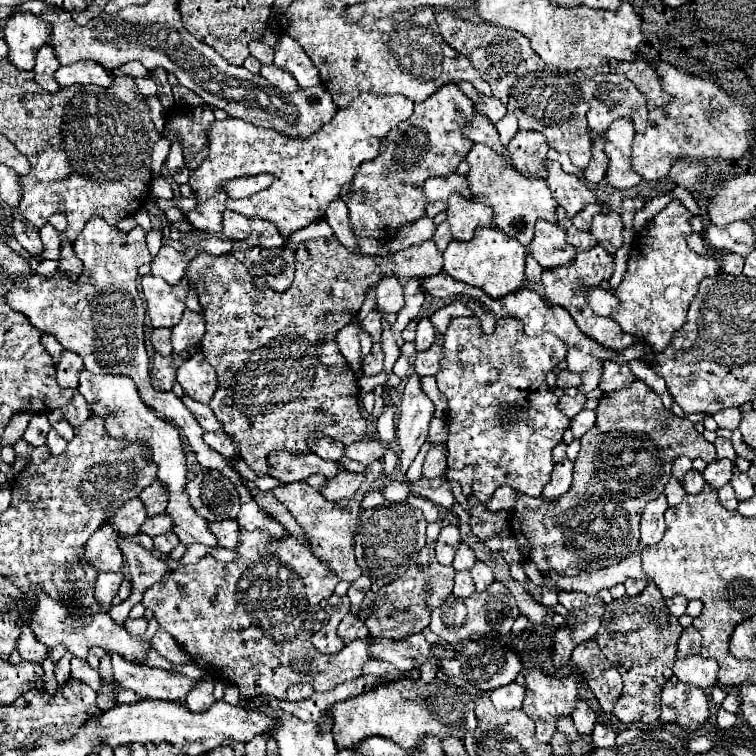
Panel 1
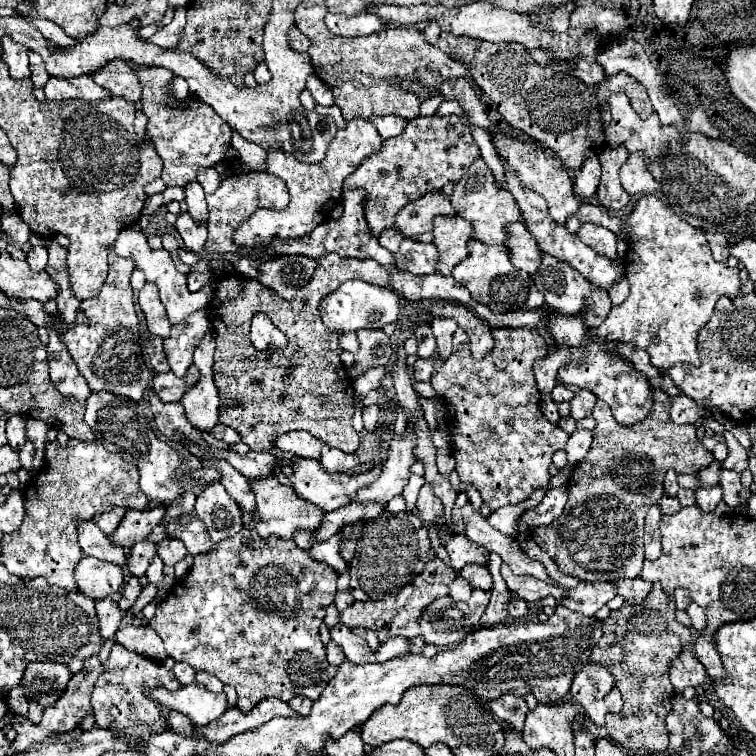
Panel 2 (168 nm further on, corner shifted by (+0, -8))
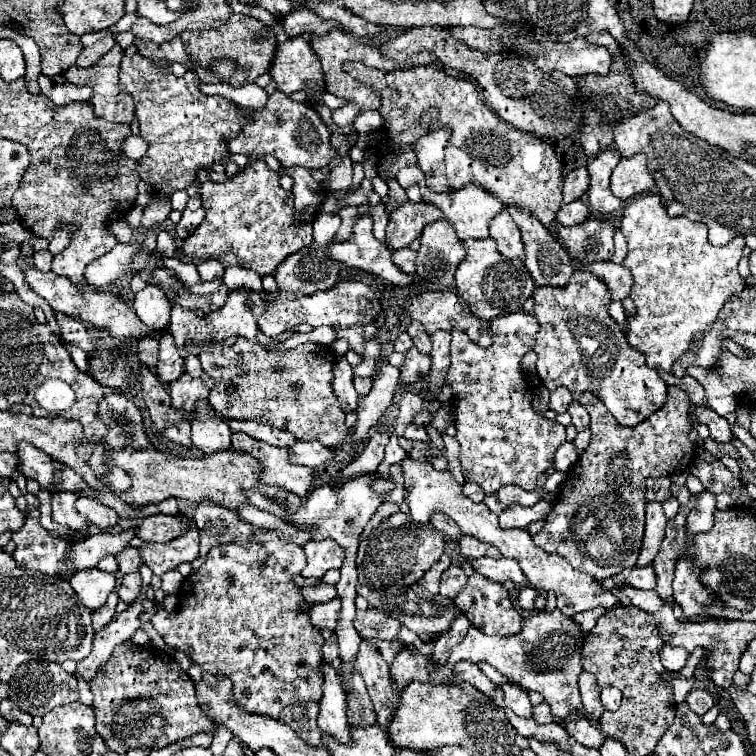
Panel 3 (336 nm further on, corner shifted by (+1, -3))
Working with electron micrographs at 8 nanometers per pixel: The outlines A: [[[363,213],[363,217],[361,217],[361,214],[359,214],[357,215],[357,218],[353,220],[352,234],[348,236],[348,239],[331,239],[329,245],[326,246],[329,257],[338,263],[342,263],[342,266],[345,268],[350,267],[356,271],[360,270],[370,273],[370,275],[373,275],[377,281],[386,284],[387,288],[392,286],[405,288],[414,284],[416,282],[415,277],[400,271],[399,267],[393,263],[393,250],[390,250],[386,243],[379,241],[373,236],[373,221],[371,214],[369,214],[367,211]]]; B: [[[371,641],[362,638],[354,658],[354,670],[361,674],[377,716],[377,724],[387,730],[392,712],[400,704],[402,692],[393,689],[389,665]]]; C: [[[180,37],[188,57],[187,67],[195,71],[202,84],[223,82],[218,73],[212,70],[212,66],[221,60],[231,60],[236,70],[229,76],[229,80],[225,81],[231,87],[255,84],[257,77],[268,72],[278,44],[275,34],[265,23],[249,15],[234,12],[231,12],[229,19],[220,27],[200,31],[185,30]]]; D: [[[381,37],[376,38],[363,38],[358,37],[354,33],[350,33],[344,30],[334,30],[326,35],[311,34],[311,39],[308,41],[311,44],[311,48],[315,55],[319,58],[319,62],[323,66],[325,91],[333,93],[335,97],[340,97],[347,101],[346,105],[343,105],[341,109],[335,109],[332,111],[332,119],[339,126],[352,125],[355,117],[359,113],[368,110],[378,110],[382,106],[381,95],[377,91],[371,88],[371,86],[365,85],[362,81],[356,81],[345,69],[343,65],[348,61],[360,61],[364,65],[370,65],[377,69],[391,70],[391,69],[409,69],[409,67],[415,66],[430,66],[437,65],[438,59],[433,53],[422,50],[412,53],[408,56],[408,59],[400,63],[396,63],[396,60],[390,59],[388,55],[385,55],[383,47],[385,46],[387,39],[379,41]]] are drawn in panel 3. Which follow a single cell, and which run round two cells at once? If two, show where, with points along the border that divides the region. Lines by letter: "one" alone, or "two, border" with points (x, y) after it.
A: one
B: one
C: one
D: one

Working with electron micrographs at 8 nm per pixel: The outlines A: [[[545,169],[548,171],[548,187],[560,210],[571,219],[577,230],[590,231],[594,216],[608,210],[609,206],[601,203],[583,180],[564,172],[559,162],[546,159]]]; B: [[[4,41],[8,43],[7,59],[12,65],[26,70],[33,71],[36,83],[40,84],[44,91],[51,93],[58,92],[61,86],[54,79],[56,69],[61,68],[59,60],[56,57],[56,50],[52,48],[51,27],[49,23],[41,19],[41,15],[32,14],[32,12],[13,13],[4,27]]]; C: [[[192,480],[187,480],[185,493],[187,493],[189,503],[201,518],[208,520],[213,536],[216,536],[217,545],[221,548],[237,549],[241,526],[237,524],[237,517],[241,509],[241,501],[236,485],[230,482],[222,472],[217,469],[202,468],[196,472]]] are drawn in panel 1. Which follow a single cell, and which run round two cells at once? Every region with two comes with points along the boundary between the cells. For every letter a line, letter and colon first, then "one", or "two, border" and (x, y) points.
A: two, border (599, 202), (588, 203), (570, 218)
B: two, border (49, 44), (45, 43), (36, 52), (33, 70)
C: two, border (236, 519), (213, 520), (209, 523)

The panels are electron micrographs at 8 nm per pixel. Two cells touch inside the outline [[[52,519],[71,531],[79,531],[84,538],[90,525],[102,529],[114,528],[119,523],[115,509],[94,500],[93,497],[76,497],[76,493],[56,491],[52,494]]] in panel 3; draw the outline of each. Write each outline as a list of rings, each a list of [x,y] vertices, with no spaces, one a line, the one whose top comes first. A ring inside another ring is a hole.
[[[63,490],[54,492],[52,494],[52,519],[59,525],[68,527],[70,532],[81,532],[86,538],[88,537],[86,532],[92,523],[77,511],[76,502],[78,502],[76,493]]]
[[[79,497],[75,507],[90,523],[102,529],[114,528],[119,523],[120,516],[115,509],[94,500],[93,497]]]

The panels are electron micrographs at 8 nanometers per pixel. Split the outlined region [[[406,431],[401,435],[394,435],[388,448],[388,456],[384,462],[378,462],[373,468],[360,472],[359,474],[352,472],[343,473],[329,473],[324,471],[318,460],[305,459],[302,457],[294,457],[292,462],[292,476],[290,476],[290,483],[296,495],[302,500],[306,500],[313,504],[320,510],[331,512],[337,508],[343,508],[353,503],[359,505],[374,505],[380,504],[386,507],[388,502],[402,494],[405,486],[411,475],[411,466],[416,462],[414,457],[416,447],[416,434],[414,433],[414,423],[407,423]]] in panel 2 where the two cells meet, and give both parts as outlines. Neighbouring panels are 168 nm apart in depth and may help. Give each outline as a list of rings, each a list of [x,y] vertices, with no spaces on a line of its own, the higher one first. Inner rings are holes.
[[[407,423],[405,429],[403,434],[395,434],[392,438],[380,476],[375,482],[359,488],[353,503],[359,503],[359,505],[373,503],[386,507],[394,496],[402,494],[402,490],[409,484],[408,480],[412,477],[411,466],[416,462],[414,423]]]
[[[294,457],[290,462],[292,462],[290,483],[296,495],[302,498],[302,500],[313,504],[313,506],[320,508],[320,510],[323,510],[325,513],[336,510],[337,508],[343,508],[343,506],[353,502],[354,497],[356,497],[356,492],[359,492],[359,488],[377,480],[383,470],[384,463],[378,462],[373,468],[357,474],[354,471],[329,473],[321,468],[318,460],[305,459],[302,457]]]

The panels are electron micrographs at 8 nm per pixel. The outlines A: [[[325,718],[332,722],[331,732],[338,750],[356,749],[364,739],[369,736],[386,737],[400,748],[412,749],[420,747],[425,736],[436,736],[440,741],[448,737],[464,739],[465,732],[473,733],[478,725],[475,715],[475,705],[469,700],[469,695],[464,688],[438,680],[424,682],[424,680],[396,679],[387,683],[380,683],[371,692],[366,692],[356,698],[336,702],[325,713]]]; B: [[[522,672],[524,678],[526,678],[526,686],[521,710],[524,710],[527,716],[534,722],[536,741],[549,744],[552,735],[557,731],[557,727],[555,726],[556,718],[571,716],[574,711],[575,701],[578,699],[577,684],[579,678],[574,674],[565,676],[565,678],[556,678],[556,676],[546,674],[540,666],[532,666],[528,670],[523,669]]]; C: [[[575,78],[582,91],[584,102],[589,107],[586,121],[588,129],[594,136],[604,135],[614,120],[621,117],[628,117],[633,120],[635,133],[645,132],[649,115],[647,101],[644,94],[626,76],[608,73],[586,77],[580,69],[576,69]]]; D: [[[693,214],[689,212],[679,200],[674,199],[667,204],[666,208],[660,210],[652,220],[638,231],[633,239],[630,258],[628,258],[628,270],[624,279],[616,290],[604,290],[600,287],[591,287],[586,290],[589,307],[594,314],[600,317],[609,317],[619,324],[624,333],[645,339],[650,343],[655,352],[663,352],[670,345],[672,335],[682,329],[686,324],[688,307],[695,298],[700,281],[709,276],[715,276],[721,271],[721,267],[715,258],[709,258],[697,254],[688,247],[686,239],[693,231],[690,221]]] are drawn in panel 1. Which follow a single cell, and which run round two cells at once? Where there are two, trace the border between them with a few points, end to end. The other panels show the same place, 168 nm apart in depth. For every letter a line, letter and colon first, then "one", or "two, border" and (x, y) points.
A: one
B: one
C: one
D: two, border (613, 291), (618, 300), (618, 306), (608, 316)

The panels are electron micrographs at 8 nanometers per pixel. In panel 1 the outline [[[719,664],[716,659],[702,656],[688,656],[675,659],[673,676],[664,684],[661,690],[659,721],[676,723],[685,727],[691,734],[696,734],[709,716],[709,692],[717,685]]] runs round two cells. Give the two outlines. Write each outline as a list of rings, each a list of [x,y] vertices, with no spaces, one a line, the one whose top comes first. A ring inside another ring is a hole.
[[[688,656],[675,659],[673,675],[684,684],[710,692],[717,685],[719,664],[716,659],[702,656]]]
[[[673,675],[661,690],[659,721],[676,723],[696,734],[709,716],[708,697],[705,690],[684,684]]]

